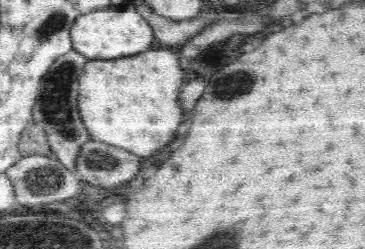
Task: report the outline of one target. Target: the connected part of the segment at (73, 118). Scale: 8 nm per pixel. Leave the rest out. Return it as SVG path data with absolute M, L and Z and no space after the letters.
M72 49L63 56L58 57L51 65L51 68L41 77L40 89L37 89L36 101L33 108L33 123L40 126L46 132L48 146L53 151L52 156L56 157L60 163L64 164L68 170L74 172L77 169L76 162L79 149L84 143L91 141L90 134L86 131L86 126L82 122L79 111L79 75L89 59L86 56Z

